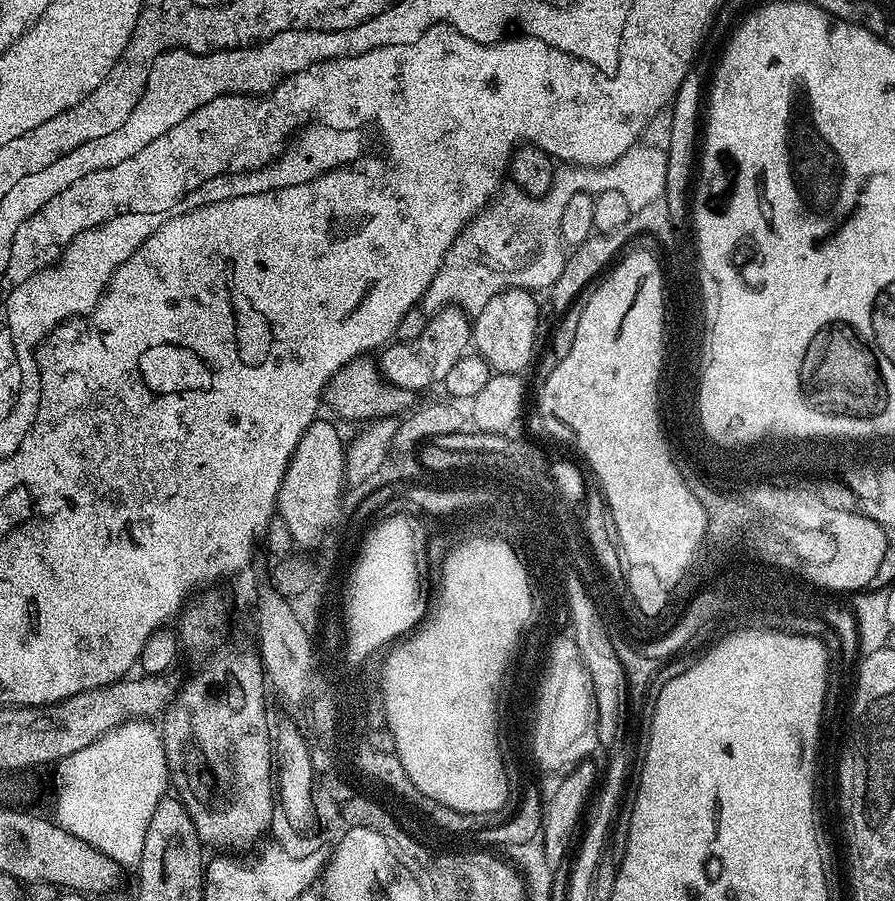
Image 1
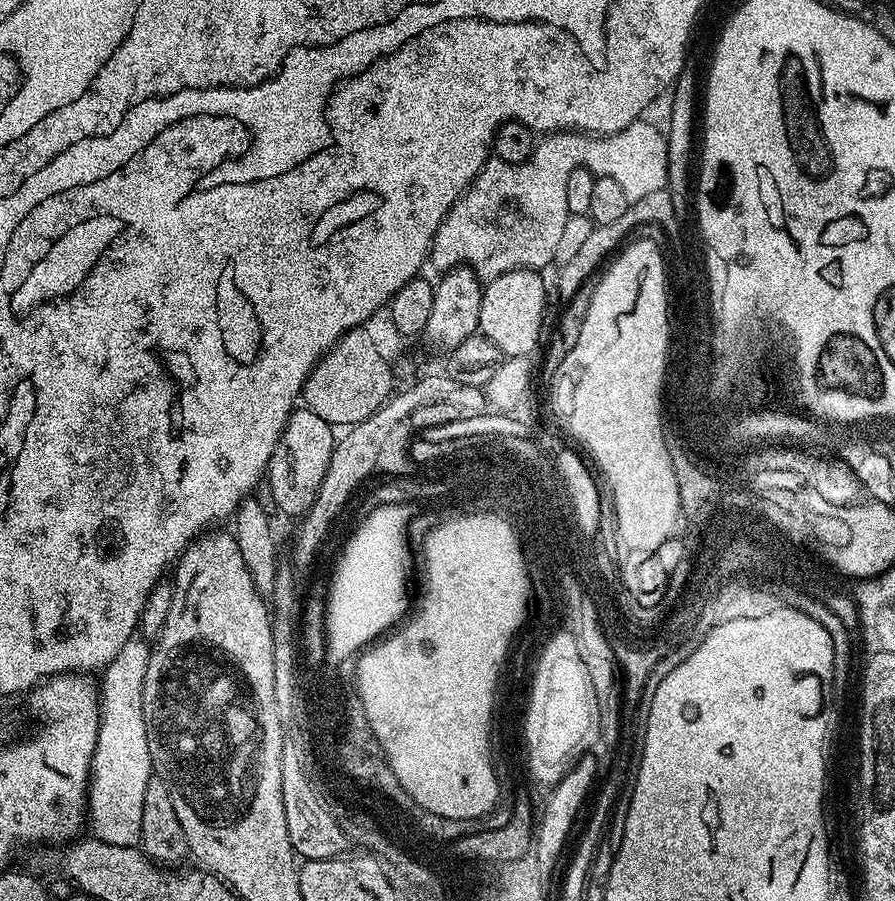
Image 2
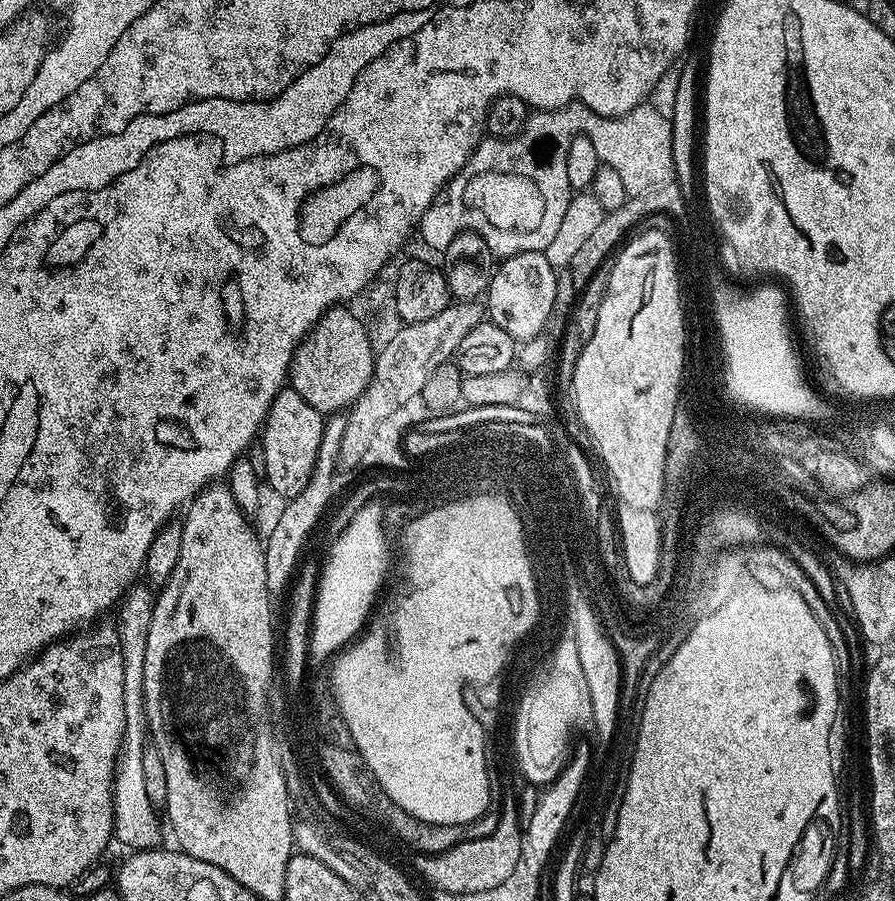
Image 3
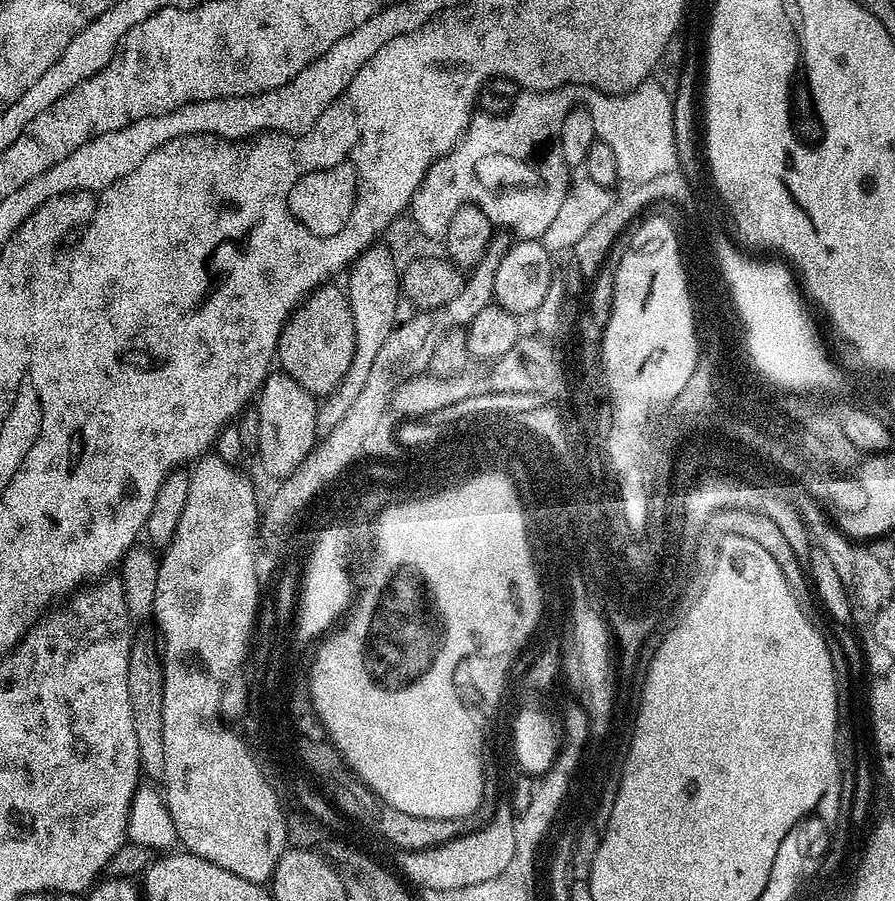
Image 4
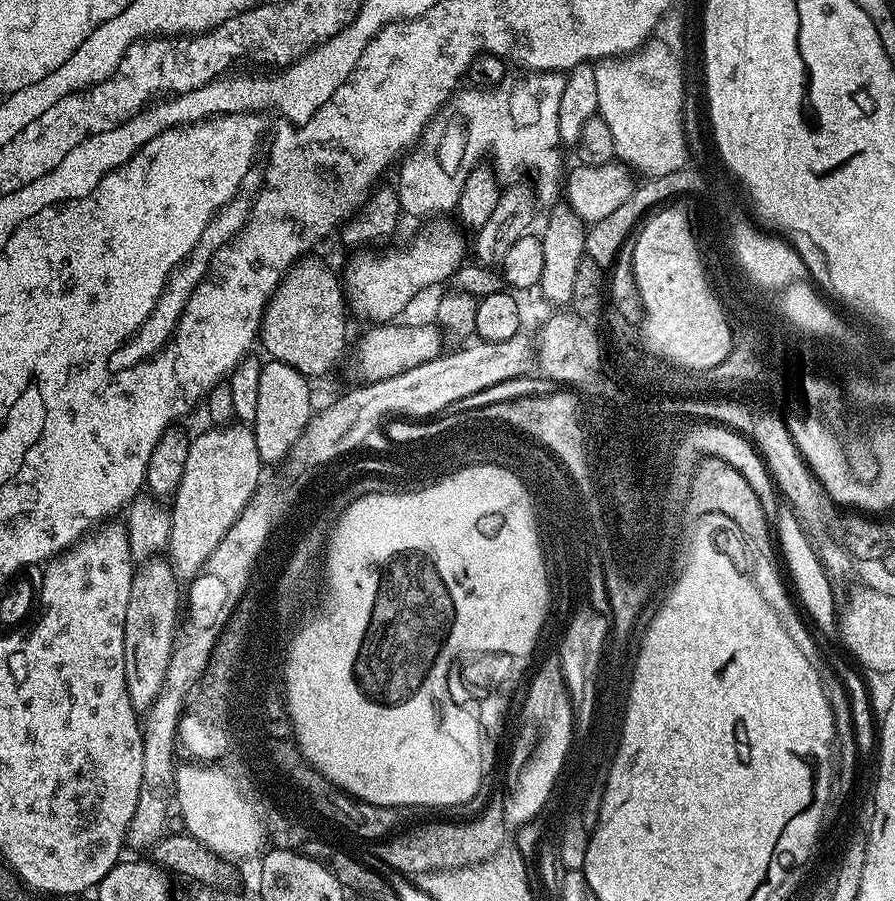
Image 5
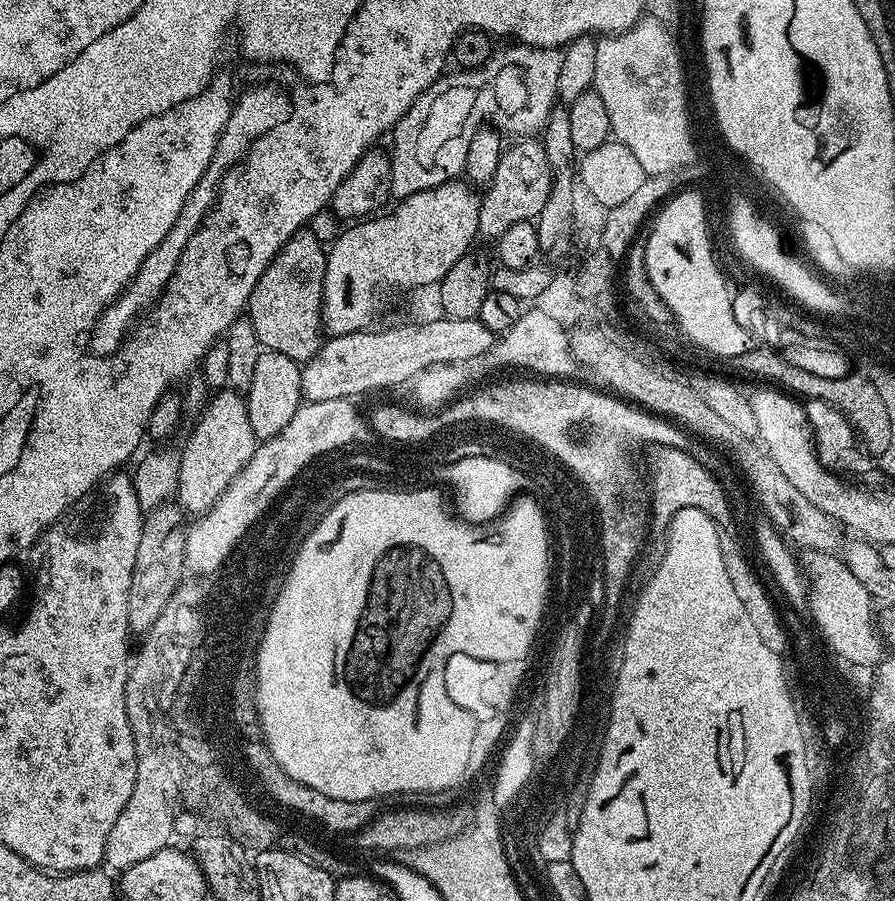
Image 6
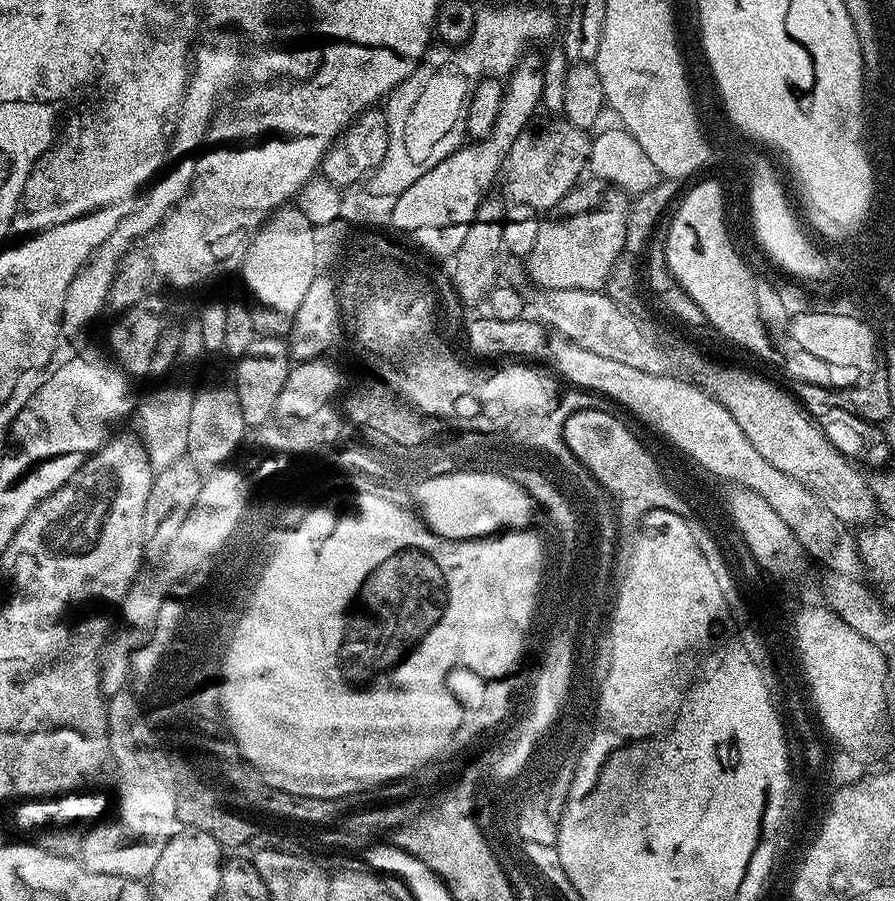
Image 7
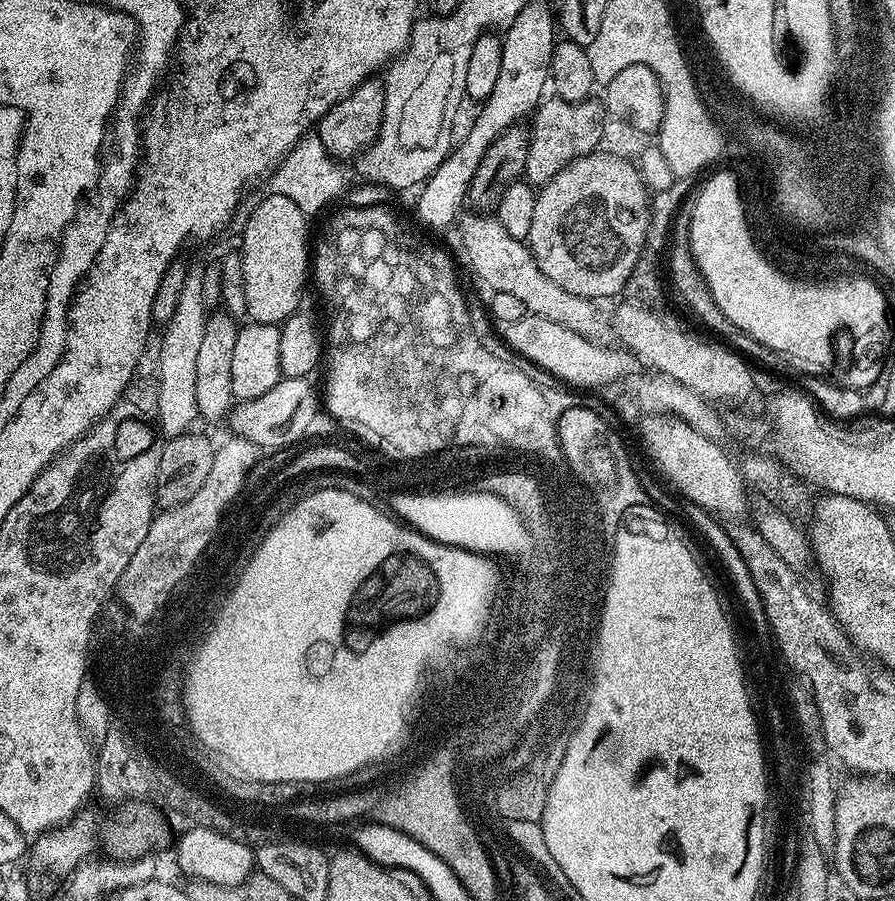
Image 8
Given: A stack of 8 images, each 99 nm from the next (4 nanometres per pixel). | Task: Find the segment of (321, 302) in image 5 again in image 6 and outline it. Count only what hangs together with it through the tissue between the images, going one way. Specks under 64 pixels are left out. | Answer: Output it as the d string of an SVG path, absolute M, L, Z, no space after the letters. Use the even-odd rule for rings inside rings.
M310 230L294 233L280 247L271 266L258 278L246 309L261 349L286 354L286 358L297 362L306 362L318 354L322 343L320 303L327 261L325 245Z

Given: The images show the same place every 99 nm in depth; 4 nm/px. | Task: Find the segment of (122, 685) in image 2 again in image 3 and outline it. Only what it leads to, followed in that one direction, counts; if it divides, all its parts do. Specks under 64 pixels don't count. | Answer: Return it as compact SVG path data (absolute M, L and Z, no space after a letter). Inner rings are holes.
M137 582L124 594L118 605L120 620L120 645L124 659L124 742L116 765L112 785L114 802L114 836L128 850L151 850L161 843L160 820L156 817L157 805L146 798L146 786L142 779L142 754L146 747L146 721L142 715L144 706L144 659L146 658L146 634L150 634L150 618L154 618L154 592L147 583Z

